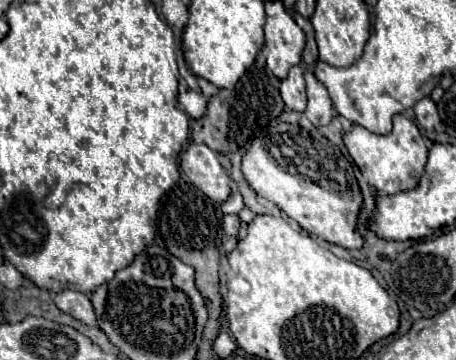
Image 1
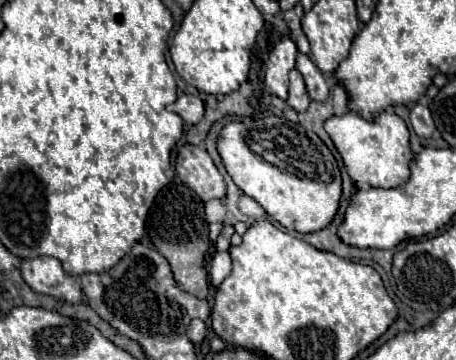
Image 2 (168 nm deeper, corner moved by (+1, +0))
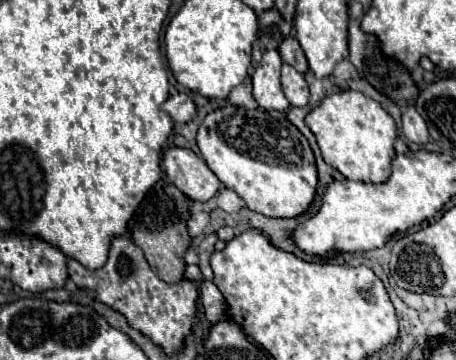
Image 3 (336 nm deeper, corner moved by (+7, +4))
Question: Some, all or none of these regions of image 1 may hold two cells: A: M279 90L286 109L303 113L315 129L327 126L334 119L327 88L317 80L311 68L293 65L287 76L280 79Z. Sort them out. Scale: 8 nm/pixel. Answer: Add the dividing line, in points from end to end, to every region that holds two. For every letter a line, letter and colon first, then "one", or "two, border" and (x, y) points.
A: two, border (305, 68), (303, 78), (307, 101), (303, 112)

